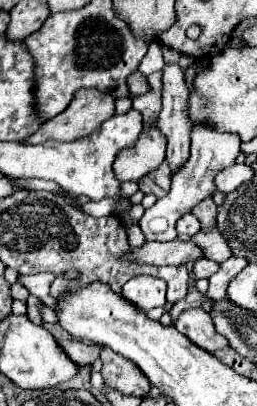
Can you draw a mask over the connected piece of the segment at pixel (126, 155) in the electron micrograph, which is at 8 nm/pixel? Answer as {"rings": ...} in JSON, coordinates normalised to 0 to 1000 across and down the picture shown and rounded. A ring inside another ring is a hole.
{"rings":[[[611,308],[580,323],[556,318],[549,337],[510,357],[502,367],[471,367],[440,401],[440,426],[455,426],[455,441],[479,446],[525,446],[541,451],[564,431],[619,416],[619,406],[646,389],[650,342]]]}

